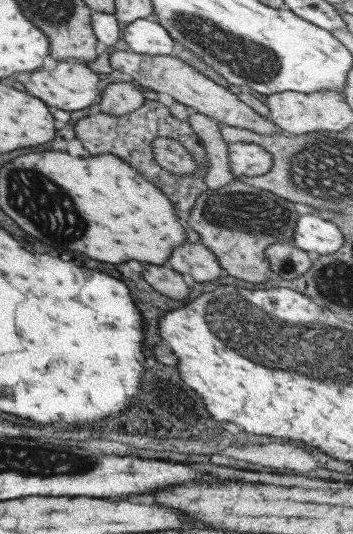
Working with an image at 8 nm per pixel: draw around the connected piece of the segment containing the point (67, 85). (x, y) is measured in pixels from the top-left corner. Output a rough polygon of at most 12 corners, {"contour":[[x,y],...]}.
{"contour":[[82,62],[34,72],[24,86],[48,106],[79,112],[101,91]]}

